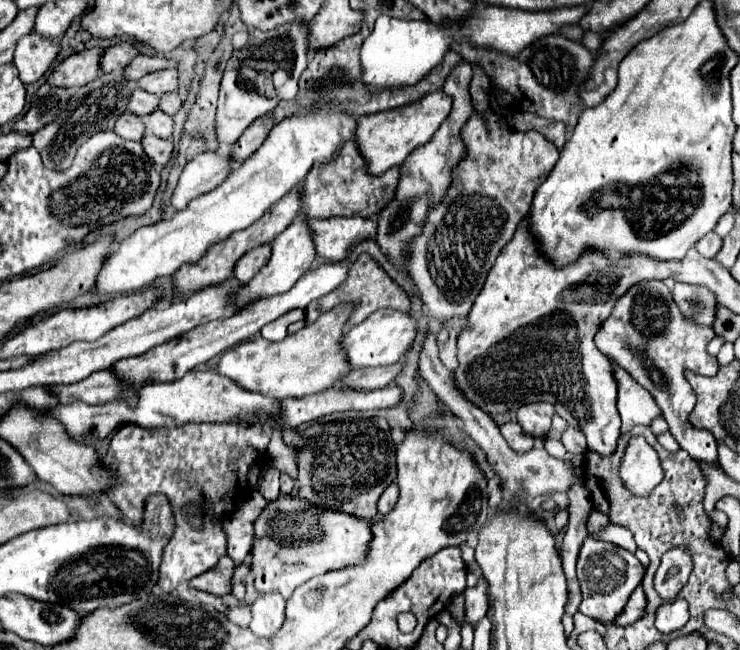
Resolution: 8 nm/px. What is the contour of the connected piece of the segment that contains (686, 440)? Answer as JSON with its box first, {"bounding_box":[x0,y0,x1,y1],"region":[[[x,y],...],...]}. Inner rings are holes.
{"bounding_box":[595,280,719,462],"region":[[[659,280],[641,282],[633,286],[631,292],[623,294],[623,298],[615,302],[611,316],[595,334],[595,346],[599,352],[603,352],[613,364],[625,368],[645,390],[651,392],[663,410],[669,432],[679,442],[679,446],[687,450],[693,460],[707,462],[717,460],[717,442],[711,432],[695,428],[689,422],[689,416],[695,408],[695,392],[685,372],[691,370],[703,376],[715,376],[719,372],[717,358],[711,358],[705,352],[705,346],[713,336],[715,334],[711,328],[695,324],[679,312],[671,290]]]}

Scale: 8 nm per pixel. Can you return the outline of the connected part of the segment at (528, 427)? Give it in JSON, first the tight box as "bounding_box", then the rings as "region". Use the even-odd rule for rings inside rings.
{"bounding_box":[517,404,555,440],"region":[[[525,404],[517,410],[517,420],[523,426],[525,434],[531,434],[533,438],[541,440],[549,428],[551,428],[551,418],[555,414],[555,408],[551,404]]]}

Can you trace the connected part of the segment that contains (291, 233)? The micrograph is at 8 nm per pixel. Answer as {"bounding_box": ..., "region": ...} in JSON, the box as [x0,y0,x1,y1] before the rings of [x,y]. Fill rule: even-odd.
{"bounding_box":[237,212,317,304],"region":[[[299,212],[299,216],[271,242],[271,248],[273,248],[273,256],[271,260],[267,262],[267,266],[261,268],[261,272],[239,292],[237,296],[237,304],[243,304],[243,302],[249,302],[249,300],[259,300],[259,298],[265,298],[265,296],[273,296],[273,294],[281,294],[281,292],[287,292],[309,268],[311,268],[311,262],[315,260],[317,252],[315,252],[315,246],[313,246],[313,240],[311,240],[311,228],[307,224],[307,214],[305,212]]]}

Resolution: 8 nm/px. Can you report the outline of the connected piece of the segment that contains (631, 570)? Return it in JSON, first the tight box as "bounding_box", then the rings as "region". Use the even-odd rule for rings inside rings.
{"bounding_box":[577,538,645,624],"region":[[[587,538],[583,542],[583,548],[579,550],[579,560],[577,560],[577,578],[583,592],[583,602],[579,606],[579,612],[583,612],[589,618],[603,620],[605,624],[613,622],[627,604],[629,594],[641,584],[643,576],[645,568],[635,558],[633,552],[609,542]]]}

